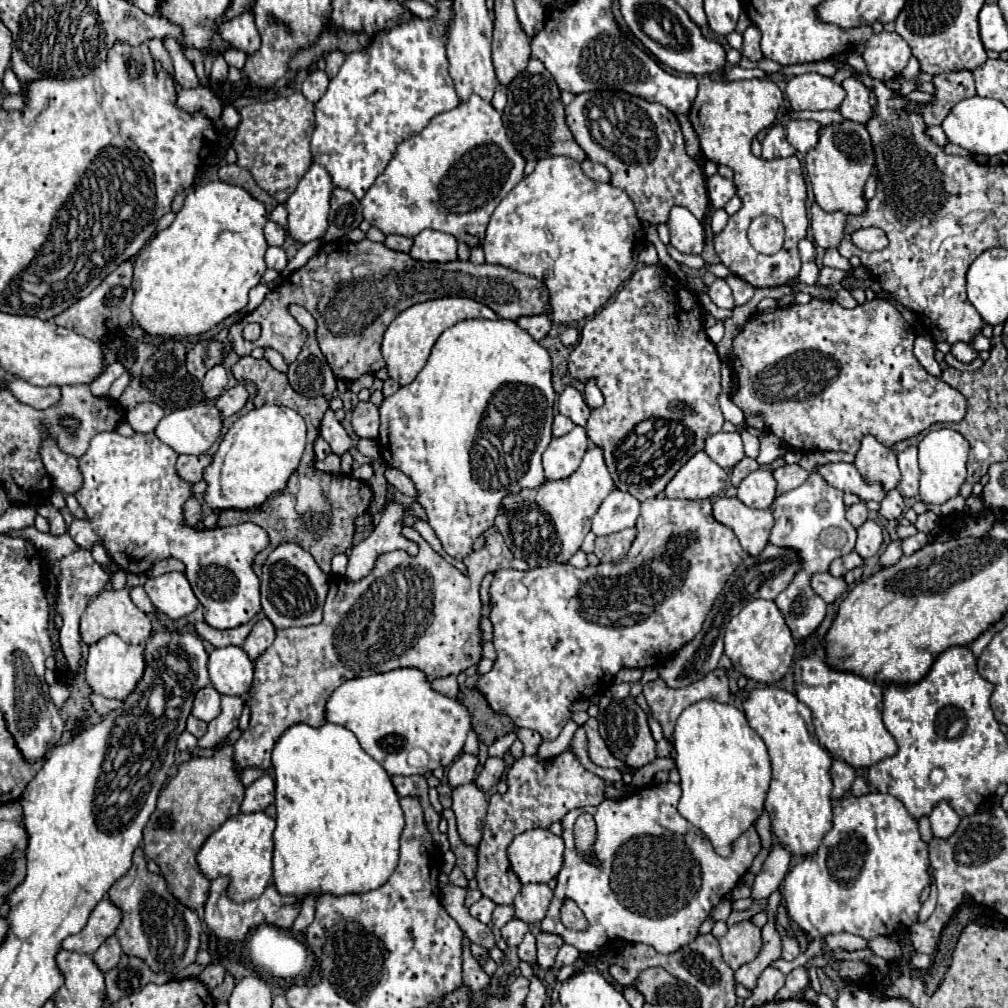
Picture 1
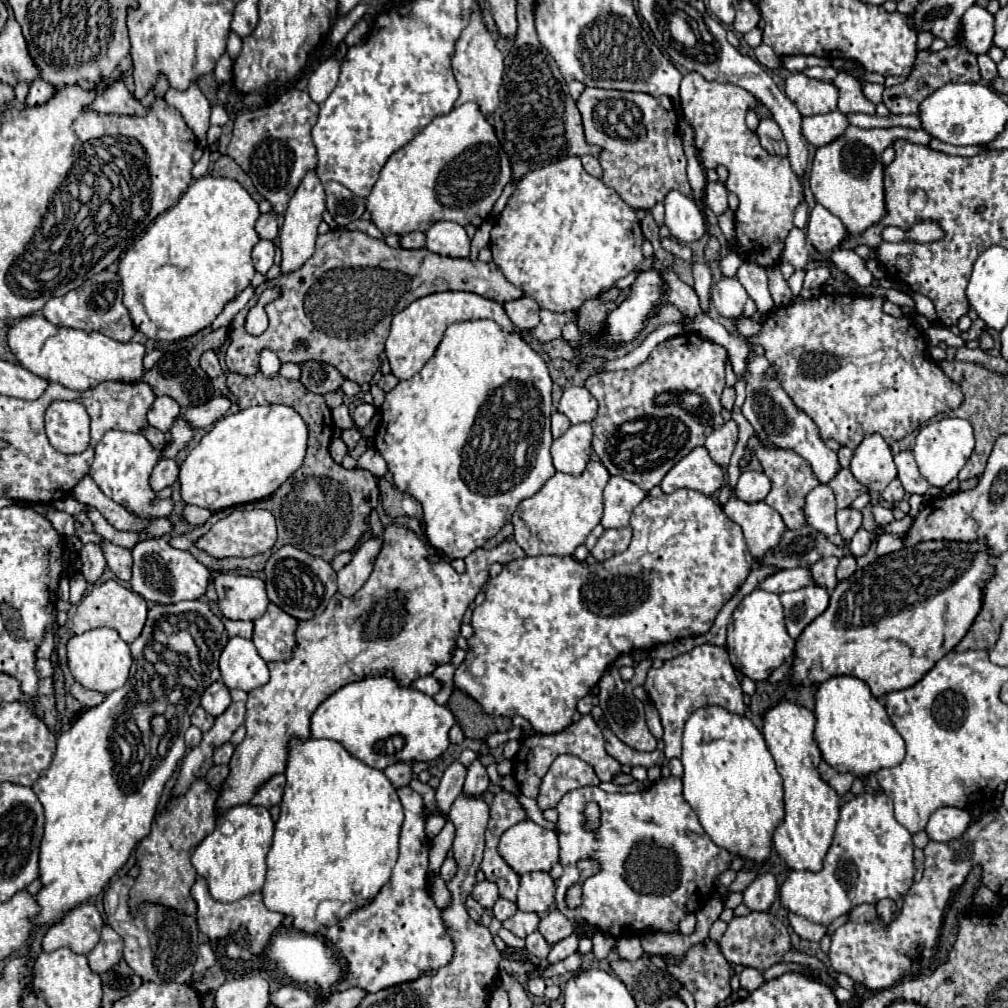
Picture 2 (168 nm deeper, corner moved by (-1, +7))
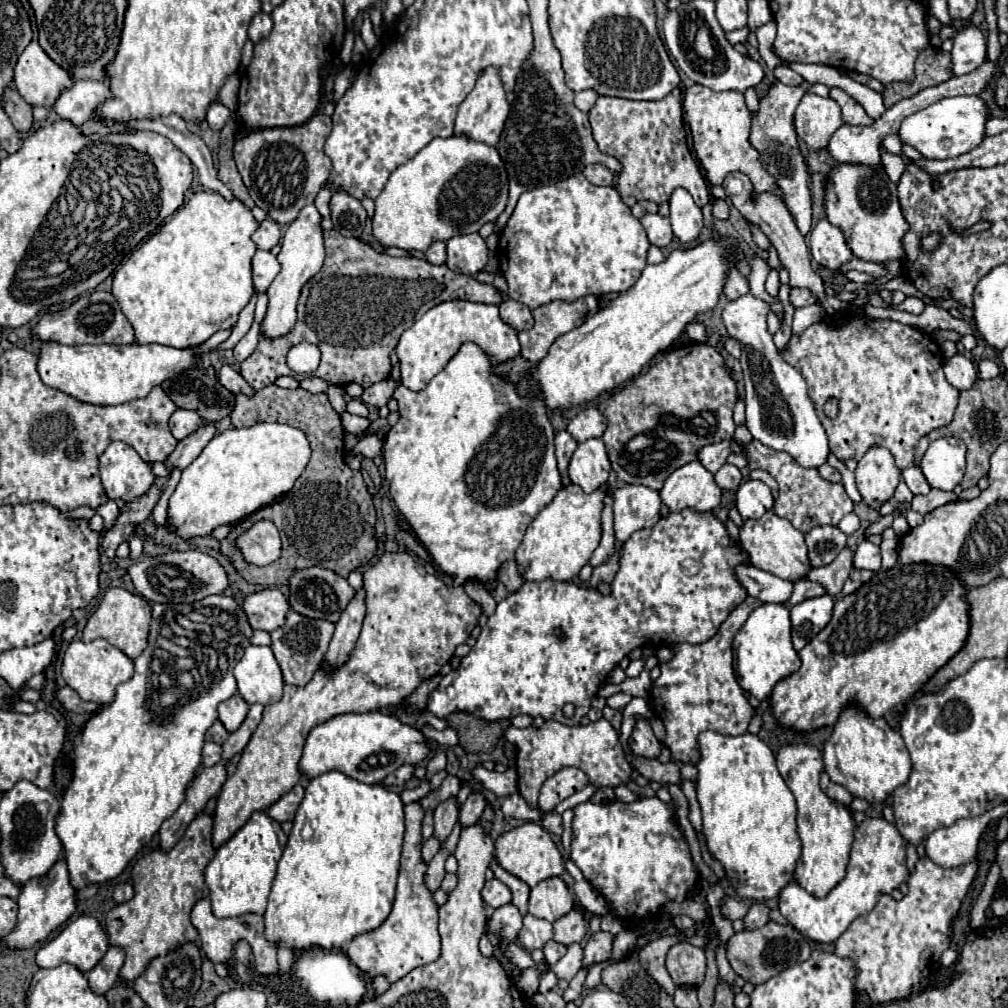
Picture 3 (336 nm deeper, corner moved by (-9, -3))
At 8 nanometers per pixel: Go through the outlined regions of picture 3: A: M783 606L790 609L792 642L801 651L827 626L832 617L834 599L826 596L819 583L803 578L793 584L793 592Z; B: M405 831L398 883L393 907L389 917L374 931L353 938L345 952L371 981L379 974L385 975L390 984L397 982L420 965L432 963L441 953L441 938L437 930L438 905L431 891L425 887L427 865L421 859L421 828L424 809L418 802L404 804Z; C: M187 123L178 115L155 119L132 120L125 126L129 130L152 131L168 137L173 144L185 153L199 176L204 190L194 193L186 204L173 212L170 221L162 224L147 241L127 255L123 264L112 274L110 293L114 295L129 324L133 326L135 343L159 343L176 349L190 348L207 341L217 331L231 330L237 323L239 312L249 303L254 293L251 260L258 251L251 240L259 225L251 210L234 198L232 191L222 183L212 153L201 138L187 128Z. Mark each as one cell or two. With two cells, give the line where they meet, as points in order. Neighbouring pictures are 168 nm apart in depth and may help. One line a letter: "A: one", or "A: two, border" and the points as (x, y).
A: two, border (825, 596), (805, 598), (790, 609)
B: one
C: two, border (204, 190), (214, 190), (226, 199), (234, 198)

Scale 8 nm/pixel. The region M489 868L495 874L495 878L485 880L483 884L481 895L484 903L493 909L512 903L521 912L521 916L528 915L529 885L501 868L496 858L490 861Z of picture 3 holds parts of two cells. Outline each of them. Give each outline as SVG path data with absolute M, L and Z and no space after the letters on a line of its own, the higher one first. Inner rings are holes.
M496 858L490 861L489 868L495 874L494 877L499 879L502 883L505 883L512 893L512 905L517 907L517 910L521 912L521 916L528 915L528 900L530 895L530 887L518 879L516 875L511 875L501 868L501 865L497 863Z
M496 878L489 879L489 881L485 880L481 895L484 903L487 903L493 909L502 907L506 903L512 903L511 890L509 890L509 887L505 883Z

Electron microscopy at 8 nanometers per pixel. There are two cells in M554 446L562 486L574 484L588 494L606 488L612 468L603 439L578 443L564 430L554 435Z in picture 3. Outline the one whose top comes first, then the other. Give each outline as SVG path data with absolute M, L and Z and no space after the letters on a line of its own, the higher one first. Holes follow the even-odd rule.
M558 431L554 435L554 455L557 458L557 469L561 475L562 486L572 484L568 477L570 459L578 442L566 431Z
M591 438L577 444L570 459L568 477L584 493L606 488L612 473L603 439Z

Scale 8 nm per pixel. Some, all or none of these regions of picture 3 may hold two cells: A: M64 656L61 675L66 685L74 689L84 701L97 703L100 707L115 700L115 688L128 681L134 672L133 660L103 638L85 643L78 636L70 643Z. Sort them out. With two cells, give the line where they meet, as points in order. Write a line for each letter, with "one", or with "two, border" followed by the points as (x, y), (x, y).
A: one

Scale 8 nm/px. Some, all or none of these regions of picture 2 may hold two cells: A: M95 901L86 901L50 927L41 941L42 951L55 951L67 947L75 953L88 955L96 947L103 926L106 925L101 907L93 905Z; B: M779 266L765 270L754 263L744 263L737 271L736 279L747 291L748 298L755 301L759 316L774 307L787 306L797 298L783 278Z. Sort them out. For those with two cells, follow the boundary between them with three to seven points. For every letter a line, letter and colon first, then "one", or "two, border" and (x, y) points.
A: one
B: two, border (767, 270), (768, 291), (775, 306)

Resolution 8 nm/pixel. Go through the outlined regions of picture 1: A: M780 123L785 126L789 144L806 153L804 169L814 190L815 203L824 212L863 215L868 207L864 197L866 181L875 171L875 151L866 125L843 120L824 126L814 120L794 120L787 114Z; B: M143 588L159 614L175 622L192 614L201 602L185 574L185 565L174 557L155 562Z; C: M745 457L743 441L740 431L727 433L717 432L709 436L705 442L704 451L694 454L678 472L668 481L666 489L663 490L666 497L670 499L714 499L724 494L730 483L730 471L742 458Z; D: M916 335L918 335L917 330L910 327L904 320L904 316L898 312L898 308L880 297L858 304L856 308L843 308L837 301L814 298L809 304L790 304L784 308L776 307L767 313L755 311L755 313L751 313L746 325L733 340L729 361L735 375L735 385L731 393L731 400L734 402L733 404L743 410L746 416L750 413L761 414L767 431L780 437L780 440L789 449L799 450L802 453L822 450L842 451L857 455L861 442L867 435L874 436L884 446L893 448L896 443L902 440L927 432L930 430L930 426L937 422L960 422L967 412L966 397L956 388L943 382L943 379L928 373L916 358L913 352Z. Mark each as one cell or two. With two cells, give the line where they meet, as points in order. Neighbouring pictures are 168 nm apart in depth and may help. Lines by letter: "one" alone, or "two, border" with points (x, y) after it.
A: two, border (823, 125), (819, 129), (816, 145), (806, 153)
B: two, border (184, 571), (166, 571), (149, 577)
C: two, border (702, 451), (722, 468), (728, 470)
D: one

